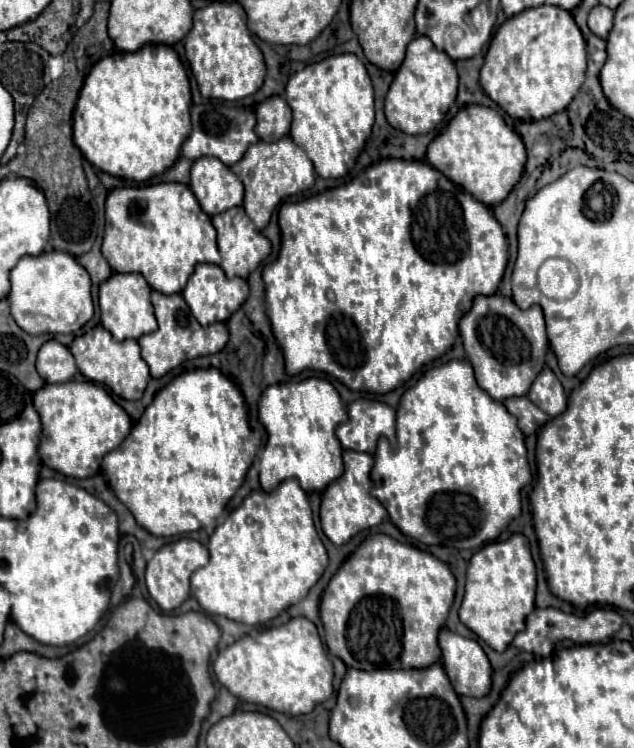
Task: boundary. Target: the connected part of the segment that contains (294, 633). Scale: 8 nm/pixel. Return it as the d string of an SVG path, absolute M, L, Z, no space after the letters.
M302 616L260 634L242 636L232 646L220 650L212 668L218 682L234 696L290 716L308 714L316 704L332 696L332 662L324 652L316 626Z

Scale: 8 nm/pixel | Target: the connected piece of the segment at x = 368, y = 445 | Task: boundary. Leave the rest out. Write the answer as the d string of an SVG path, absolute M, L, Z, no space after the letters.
M358 398L348 406L348 421L340 424L336 429L336 436L340 440L342 448L348 450L358 450L358 452L374 452L378 436L386 436L392 440L395 437L396 412L388 404L380 400L370 400L370 398Z

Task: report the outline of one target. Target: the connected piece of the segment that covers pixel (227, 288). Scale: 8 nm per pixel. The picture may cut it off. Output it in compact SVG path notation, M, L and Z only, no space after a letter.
M198 264L194 268L194 274L188 278L188 284L182 290L182 296L188 302L194 318L202 326L212 324L212 322L226 322L230 318L230 312L234 312L234 308L238 308L238 304L242 304L242 300L246 300L248 282L238 276L228 278L224 274L224 270L216 264Z

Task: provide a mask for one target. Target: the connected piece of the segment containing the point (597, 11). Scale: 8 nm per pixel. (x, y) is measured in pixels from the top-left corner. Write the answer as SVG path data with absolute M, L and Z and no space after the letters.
M598 4L598 6L594 6L592 12L590 12L588 26L590 26L590 30L592 30L596 36L606 38L608 32L610 32L610 28L612 28L612 20L614 20L614 10Z

